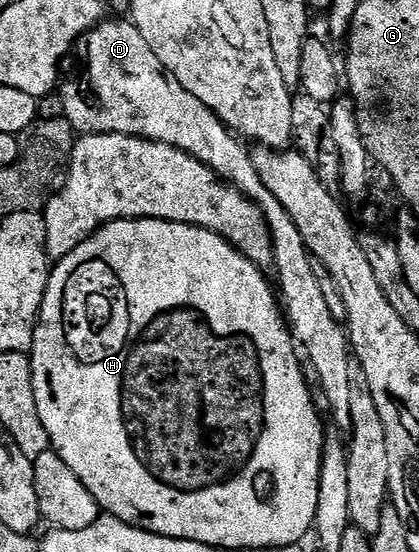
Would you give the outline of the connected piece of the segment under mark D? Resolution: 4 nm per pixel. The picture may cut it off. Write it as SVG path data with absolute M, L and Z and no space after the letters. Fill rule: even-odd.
M108 18L84 33L82 45L84 56L88 59L88 69L80 80L80 88L76 84L68 84L64 88L64 119L69 120L80 134L113 132L174 146L201 160L207 168L215 170L221 180L228 181L243 196L256 201L264 221L272 231L272 245L276 255L274 272L280 275L279 291L283 301L285 298L288 302L286 316L292 339L302 349L306 360L308 355L316 371L316 378L324 390L324 400L332 411L333 422L344 430L351 429L350 370L354 367L352 345L345 325L336 320L334 314L330 314L330 305L322 295L322 286L318 286L318 277L314 274L313 257L306 242L302 242L302 234L298 234L298 226L294 226L282 202L278 202L278 198L266 190L262 178L258 178L258 170L249 149L244 149L245 145L206 105L198 102L190 90L168 75L162 62L158 62L158 54L150 50L146 38L142 38L136 25L124 20Z

